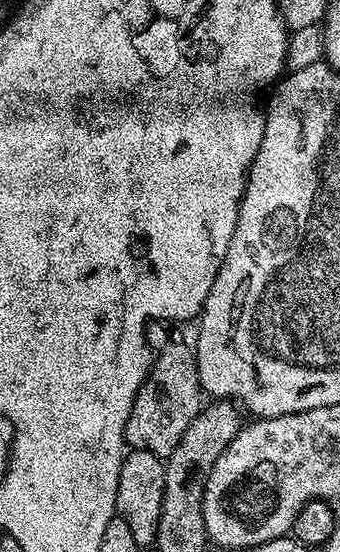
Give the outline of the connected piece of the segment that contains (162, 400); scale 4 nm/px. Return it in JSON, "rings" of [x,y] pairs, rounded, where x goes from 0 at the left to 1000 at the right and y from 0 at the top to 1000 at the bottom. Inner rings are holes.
{"rings":[[[500,620],[450,650],[429,694],[400,710],[388,746],[371,763],[371,804],[397,815],[432,815],[468,826],[494,826],[529,790],[576,761],[600,734],[600,708],[582,679],[574,636],[535,620]]]}

